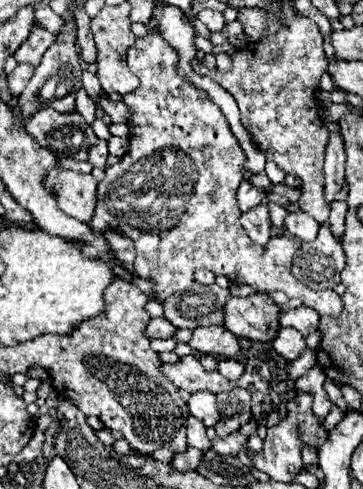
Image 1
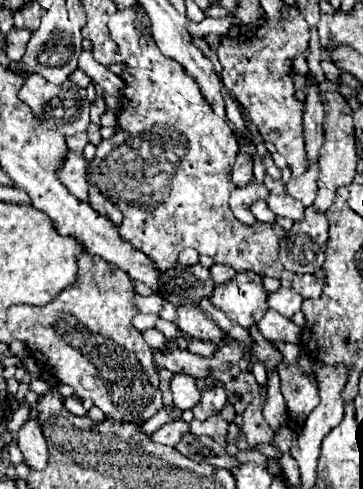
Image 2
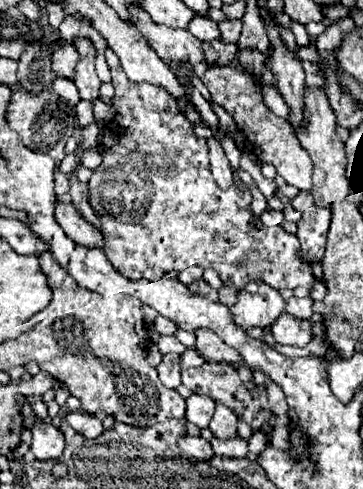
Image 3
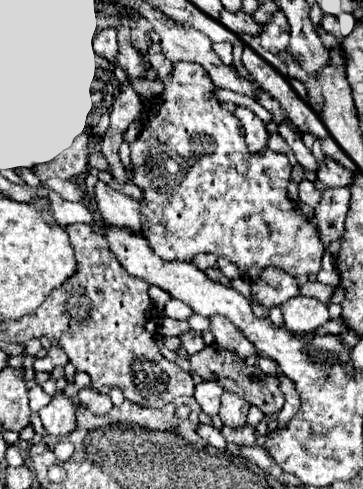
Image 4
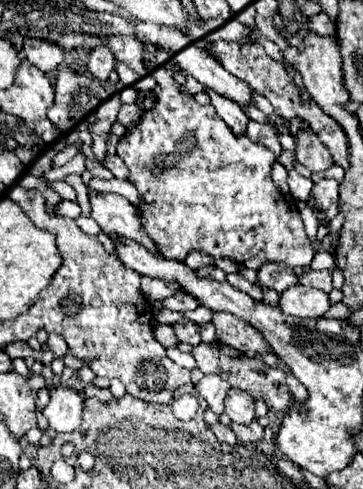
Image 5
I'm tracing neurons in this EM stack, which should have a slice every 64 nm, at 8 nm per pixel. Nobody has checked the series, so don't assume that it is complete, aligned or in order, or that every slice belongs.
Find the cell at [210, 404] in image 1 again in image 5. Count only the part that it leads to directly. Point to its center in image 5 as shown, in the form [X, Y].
[212, 389]

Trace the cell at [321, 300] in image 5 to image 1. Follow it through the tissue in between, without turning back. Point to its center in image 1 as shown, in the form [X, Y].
[289, 343]

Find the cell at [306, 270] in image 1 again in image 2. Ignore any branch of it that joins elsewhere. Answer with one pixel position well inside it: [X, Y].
[302, 250]

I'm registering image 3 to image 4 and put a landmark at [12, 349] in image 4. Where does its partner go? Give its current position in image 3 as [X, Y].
[3, 371]

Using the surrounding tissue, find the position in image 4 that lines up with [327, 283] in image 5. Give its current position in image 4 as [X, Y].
[330, 293]

